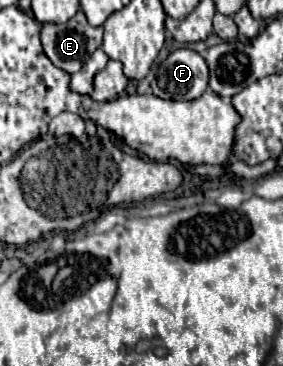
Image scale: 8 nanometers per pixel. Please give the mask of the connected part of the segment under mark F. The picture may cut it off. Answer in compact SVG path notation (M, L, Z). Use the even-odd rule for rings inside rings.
M188 48L174 50L156 72L154 94L166 100L194 100L208 88L206 60Z

